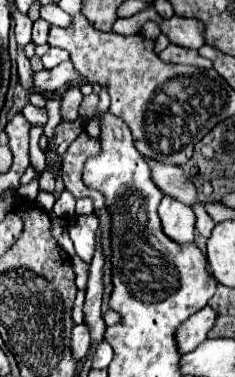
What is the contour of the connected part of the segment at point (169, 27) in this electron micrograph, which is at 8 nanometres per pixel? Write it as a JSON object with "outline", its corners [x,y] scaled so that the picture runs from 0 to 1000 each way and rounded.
{"outline":[[[736,42],[685,64],[685,80],[719,95],[728,117],[787,122],[787,127],[855,127],[872,117],[872,69],[838,58],[838,48],[770,48]]]}

